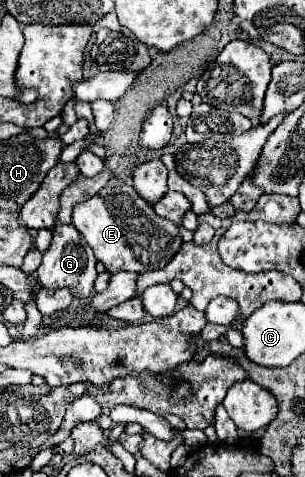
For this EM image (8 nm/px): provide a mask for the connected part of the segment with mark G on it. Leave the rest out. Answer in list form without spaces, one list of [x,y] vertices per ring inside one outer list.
[[[55,221],[53,225],[53,241],[49,251],[43,255],[43,263],[37,269],[37,277],[43,283],[43,287],[47,289],[59,289],[59,287],[71,287],[75,291],[77,297],[89,297],[93,291],[93,281],[97,277],[97,269],[95,269],[95,255],[91,251],[91,247],[87,247],[87,241],[83,239],[83,235],[79,235],[79,231],[75,229],[73,223],[65,225]]]

